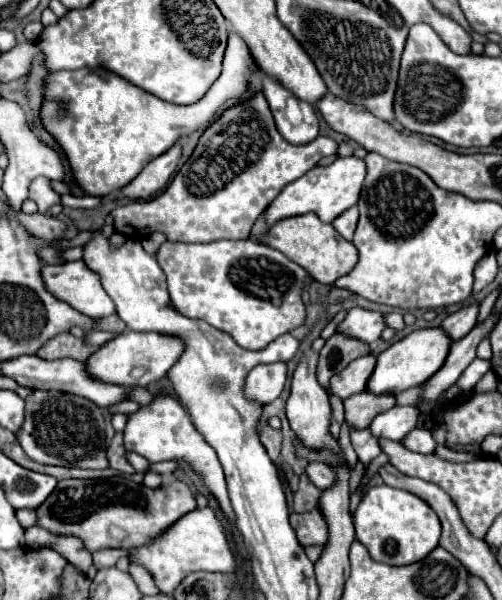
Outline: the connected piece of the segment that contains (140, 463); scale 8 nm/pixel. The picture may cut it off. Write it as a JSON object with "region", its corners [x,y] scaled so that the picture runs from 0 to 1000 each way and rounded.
{"region":[[[253,753],[253,767],[257,767],[257,773],[273,783],[273,787],[293,787],[293,780],[297,780],[297,770],[285,763],[285,760],[277,760],[277,757],[269,757],[269,753]]]}

